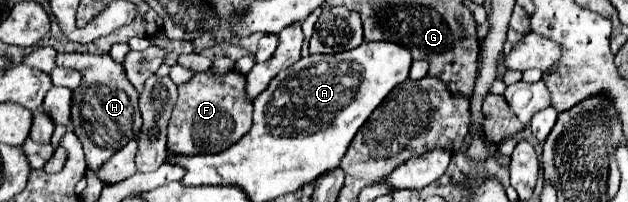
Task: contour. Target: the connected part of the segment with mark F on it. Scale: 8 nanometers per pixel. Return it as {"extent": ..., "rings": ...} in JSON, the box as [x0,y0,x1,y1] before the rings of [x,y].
{"extent":[167,72,253,154],"rings":[[[211,72],[195,74],[187,84],[179,86],[179,98],[173,108],[169,120],[169,134],[167,134],[167,148],[179,154],[219,154],[239,142],[251,128],[251,112],[253,102],[245,94],[245,76],[239,72],[229,72],[225,76],[217,76]]]}

